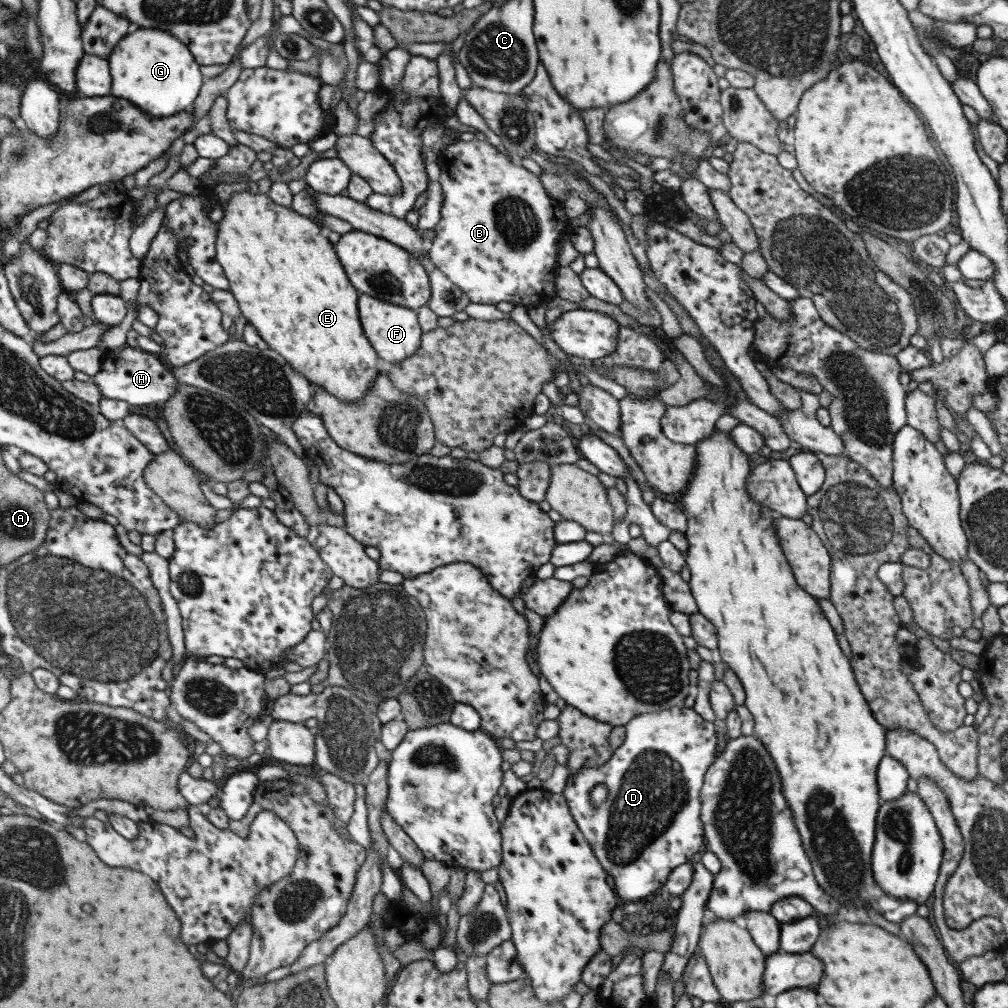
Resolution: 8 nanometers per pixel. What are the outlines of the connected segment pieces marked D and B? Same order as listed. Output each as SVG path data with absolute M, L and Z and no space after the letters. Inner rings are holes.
M673 706L668 710L654 711L653 713L643 713L631 718L627 725L625 725L625 738L621 745L615 748L609 760L603 762L601 766L586 766L578 770L571 779L566 780L563 787L563 798L566 800L569 812L574 818L577 828L581 831L583 838L588 842L591 850L597 858L597 862L603 867L603 870L609 876L612 876L615 882L614 893L623 900L630 900L633 902L644 901L650 898L654 892L662 890L663 884L666 881L667 875L681 864L690 863L690 859L699 850L699 846L703 844L703 827L700 819L700 802L699 794L700 788L703 784L703 777L705 771L715 758L715 732L713 731L713 724L699 717L692 709L680 706ZM596 784L604 784L607 789L607 794L604 801L592 805L589 800L589 791Z
M456 140L437 152L436 161L441 174L438 183L442 190L440 219L433 228L435 237L426 253L428 259L451 284L467 295L475 304L510 302L523 307L540 307L556 296L554 280L559 240L573 234L574 228L563 213L562 204L547 194L540 179L523 168L518 161L510 161L491 144L481 140Z

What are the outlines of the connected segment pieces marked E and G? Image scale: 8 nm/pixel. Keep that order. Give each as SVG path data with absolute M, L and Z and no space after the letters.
M248 189L241 193L233 193L229 197L229 201L223 202L222 211L223 218L217 221L217 239L215 239L215 258L222 266L225 278L228 280L230 293L234 296L240 314L245 320L255 328L257 334L268 344L268 348L274 350L285 359L285 362L293 368L295 373L305 377L311 386L316 384L323 390L327 390L333 398L339 398L345 402L356 402L364 397L368 392L368 388L373 383L373 379L377 377L377 370L384 366L381 359L376 355L373 347L369 344L367 337L363 334L361 323L358 317L357 299L358 292L351 286L346 277L345 271L336 257L328 238L321 236L320 229L313 223L311 218L307 218L297 214L293 209L287 206L279 206L273 202L267 194L250 193Z
M140 27L134 32L127 33L115 44L107 57L111 77L109 96L125 99L137 110L151 117L169 117L184 111L186 107L192 105L204 80L199 71L199 65L194 61L189 49L178 38L167 34L164 30Z

